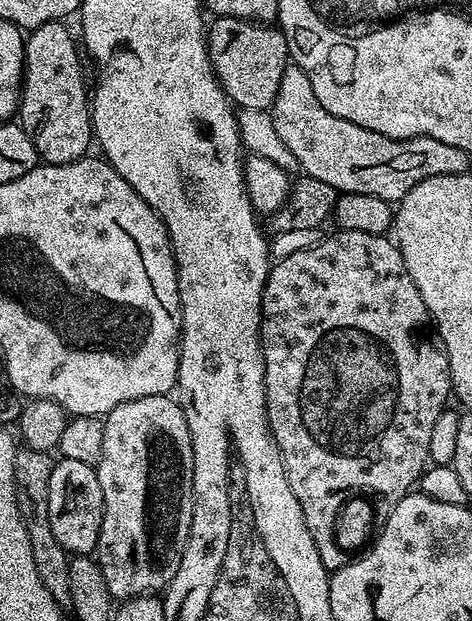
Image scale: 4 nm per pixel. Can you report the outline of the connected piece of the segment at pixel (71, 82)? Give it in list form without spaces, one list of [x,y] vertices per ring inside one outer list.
[[[63,22],[47,23],[31,28],[24,40],[24,81],[20,89],[18,122],[32,139],[34,149],[44,163],[73,163],[89,154],[88,146],[93,146],[92,112],[90,95],[84,89],[84,73],[76,53],[78,43],[72,40]]]

